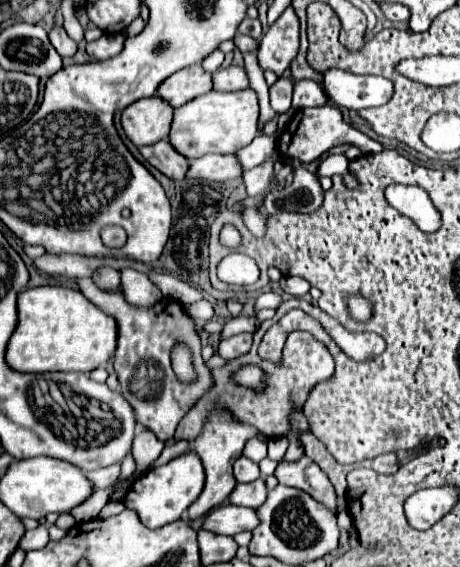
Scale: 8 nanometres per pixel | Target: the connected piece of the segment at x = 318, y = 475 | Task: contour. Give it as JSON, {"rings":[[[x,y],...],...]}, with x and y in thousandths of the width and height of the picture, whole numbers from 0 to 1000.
{"rings":[[[657,804],[657,811],[643,811],[643,815],[604,818],[596,840],[617,857],[635,857],[635,861],[670,868],[687,885],[709,892],[730,910],[726,857],[713,847],[713,840],[670,804]]]}

